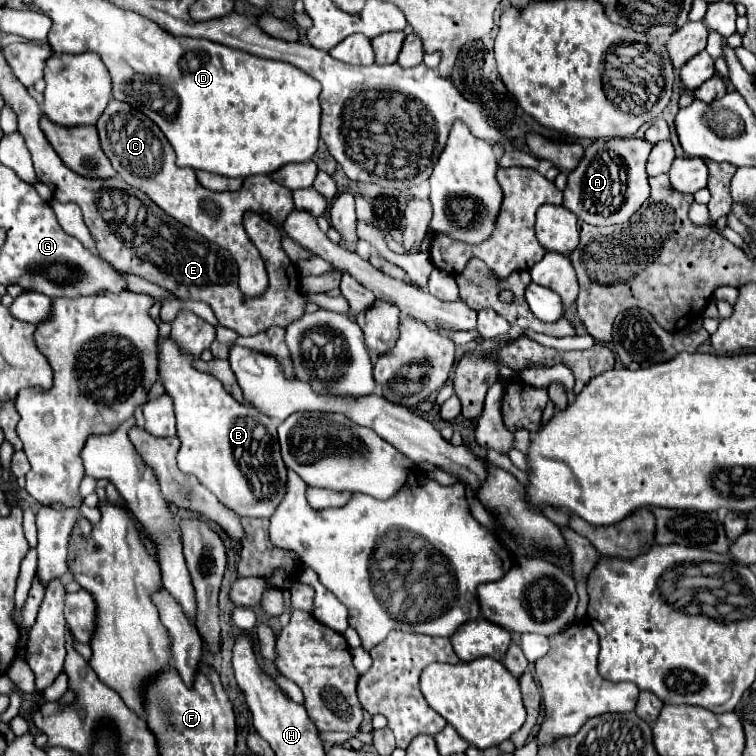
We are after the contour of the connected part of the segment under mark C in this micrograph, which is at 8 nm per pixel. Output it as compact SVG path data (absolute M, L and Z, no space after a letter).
M111 99L103 115L99 117L97 131L103 153L123 181L145 191L153 199L153 203L157 203L167 215L231 253L239 271L239 289L245 297L255 299L267 291L267 269L259 251L253 247L245 233L243 215L253 209L255 213L269 215L281 225L295 209L291 189L275 183L269 175L255 175L247 177L239 191L207 191L197 183L193 169L181 169L175 165L175 151L163 131L147 115L117 99Z

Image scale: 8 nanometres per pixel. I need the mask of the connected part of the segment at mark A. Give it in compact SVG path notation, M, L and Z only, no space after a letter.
M597 139L587 147L579 167L569 173L565 187L565 207L589 225L625 223L649 197L645 163L651 151L647 139Z

